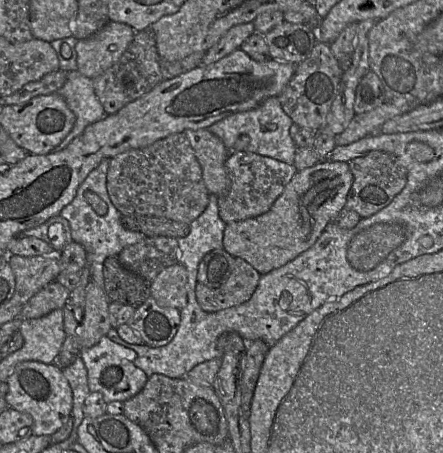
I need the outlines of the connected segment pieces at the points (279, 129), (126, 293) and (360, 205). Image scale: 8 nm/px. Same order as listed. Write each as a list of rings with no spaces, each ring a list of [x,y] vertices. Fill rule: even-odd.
[[[272,96],[254,109],[234,113],[213,123],[207,129],[221,139],[227,150],[232,149],[237,138],[245,134],[249,136],[249,144],[245,151],[268,156],[287,164],[294,164],[297,146],[289,133],[292,124],[292,119],[283,111],[278,97]]]
[[[109,256],[103,263],[104,290],[110,302],[134,308],[150,297],[150,283],[125,268],[117,256]]]
[[[370,151],[347,163],[353,175],[353,183],[344,208],[356,212],[360,218],[368,218],[387,206],[401,192],[407,181],[406,170],[394,155],[387,152]]]

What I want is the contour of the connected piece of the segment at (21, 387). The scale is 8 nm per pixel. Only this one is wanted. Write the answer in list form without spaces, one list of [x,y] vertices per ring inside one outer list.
[[[37,361],[19,363],[6,380],[8,392],[6,402],[8,407],[22,413],[28,413],[34,422],[33,434],[36,436],[51,436],[57,432],[71,416],[73,396],[68,381],[62,370],[52,364]]]

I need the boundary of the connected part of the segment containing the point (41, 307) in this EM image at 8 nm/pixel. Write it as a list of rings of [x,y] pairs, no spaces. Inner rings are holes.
[[[53,281],[38,291],[23,307],[20,318],[37,319],[56,309],[63,309],[69,291],[58,281]]]

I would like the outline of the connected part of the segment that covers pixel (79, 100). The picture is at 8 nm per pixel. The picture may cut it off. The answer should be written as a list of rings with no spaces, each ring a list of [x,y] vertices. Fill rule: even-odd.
[[[74,36],[61,38],[50,42],[59,61],[59,70],[67,71],[65,84],[56,93],[63,97],[69,109],[75,115],[75,123],[71,131],[51,152],[64,149],[84,129],[104,118],[105,111],[99,102],[93,87],[92,79],[82,75],[77,67],[75,45],[78,39]],[[62,44],[70,46],[71,57],[66,59],[61,54]]]

